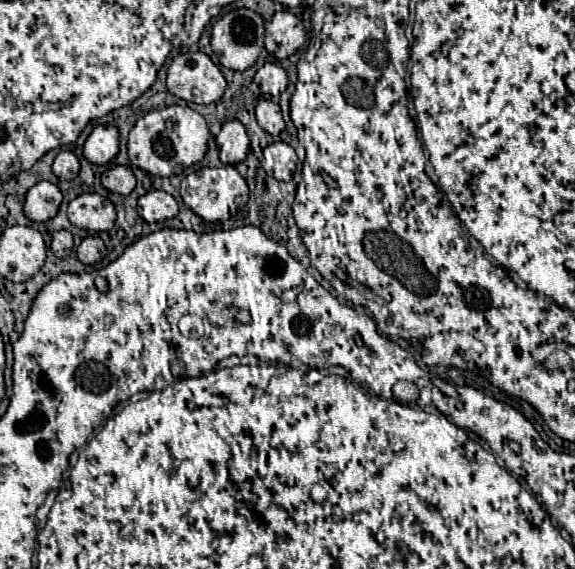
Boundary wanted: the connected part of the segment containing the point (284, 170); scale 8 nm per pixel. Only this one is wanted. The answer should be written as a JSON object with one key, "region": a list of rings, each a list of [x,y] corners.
{"region":[[[274,142],[264,150],[262,168],[266,170],[268,176],[274,176],[276,180],[288,182],[294,176],[296,162],[298,162],[298,156],[292,150],[292,146],[288,146],[284,142]]]}

